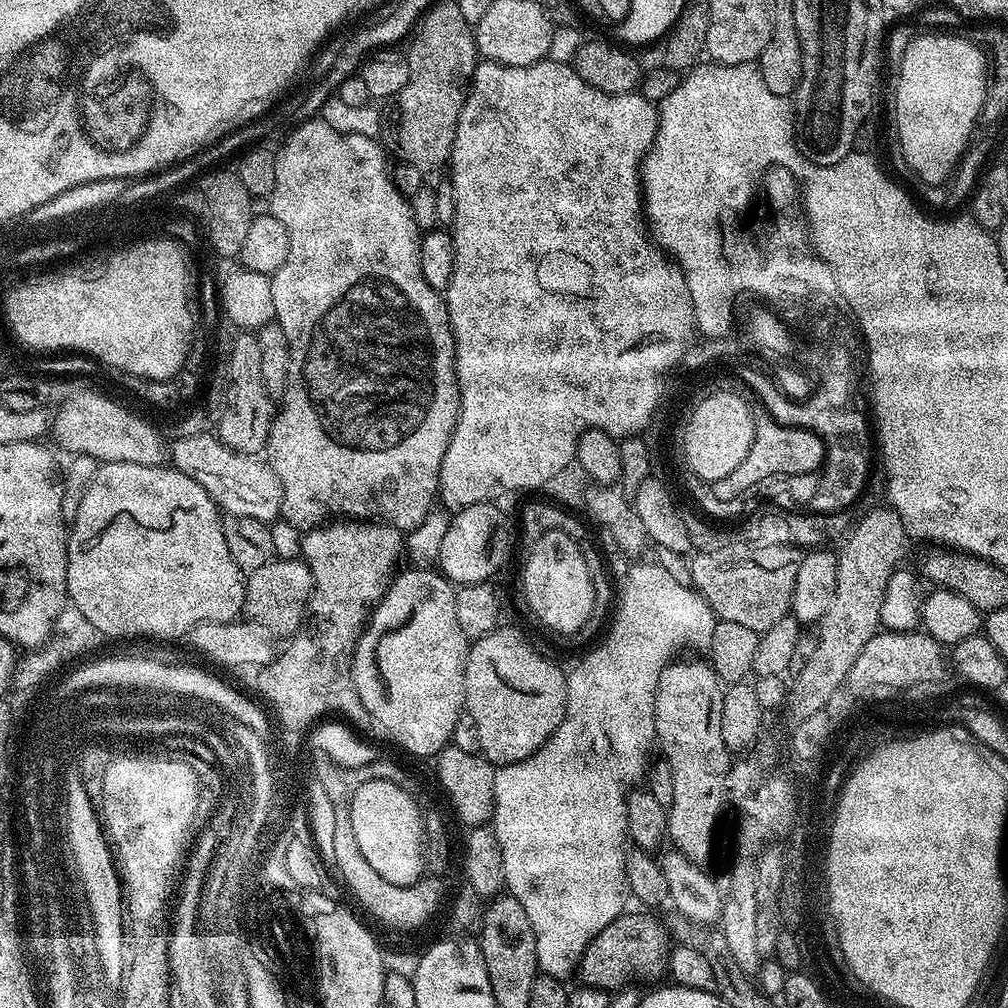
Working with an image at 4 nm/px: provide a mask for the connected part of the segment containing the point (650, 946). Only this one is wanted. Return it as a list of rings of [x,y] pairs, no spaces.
[[[644,915],[648,916],[620,916],[588,943],[574,971],[576,976],[580,975],[579,983],[583,987],[616,990],[631,981],[628,979],[632,972],[644,972],[647,968],[656,968],[659,964],[661,967],[665,963],[670,951],[665,929],[659,919],[652,917],[655,915]]]

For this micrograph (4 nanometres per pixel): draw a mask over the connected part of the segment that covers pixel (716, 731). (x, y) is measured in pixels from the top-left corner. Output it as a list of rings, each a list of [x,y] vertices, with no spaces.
[[[673,659],[662,670],[654,698],[656,739],[663,759],[668,761],[674,774],[674,802],[668,809],[667,839],[692,862],[704,866],[712,856],[712,839],[716,836],[716,823],[724,808],[724,791],[728,788],[728,775],[734,772],[734,756],[722,734],[722,698],[725,685],[716,676],[711,664],[700,660]]]

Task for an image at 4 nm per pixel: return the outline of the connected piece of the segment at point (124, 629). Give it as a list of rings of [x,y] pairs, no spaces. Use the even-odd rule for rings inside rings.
[[[114,462],[113,464],[101,463],[97,467],[94,478],[90,482],[90,490],[86,490],[85,496],[82,498],[82,506],[78,506],[78,514],[74,523],[71,525],[68,533],[68,599],[71,607],[77,608],[98,628],[104,638],[110,636],[157,636],[160,640],[176,640],[187,637],[192,631],[195,624],[226,624],[237,619],[239,612],[245,611],[244,593],[246,591],[246,576],[241,572],[240,568],[234,562],[234,558],[230,558],[230,549],[226,546],[226,534],[224,533],[224,522],[222,519],[221,509],[217,508],[216,503],[210,498],[210,494],[206,494],[206,490],[202,486],[198,486],[198,482],[194,482],[194,478],[190,478],[186,474],[182,474],[174,467],[158,467],[154,466],[138,466],[134,462]]]

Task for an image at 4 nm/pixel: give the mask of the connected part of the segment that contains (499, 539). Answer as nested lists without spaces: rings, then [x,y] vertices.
[[[495,503],[472,504],[459,509],[449,519],[446,538],[442,538],[438,568],[453,585],[483,584],[493,579],[492,575],[504,564],[508,547],[512,544],[512,532],[508,520]]]

